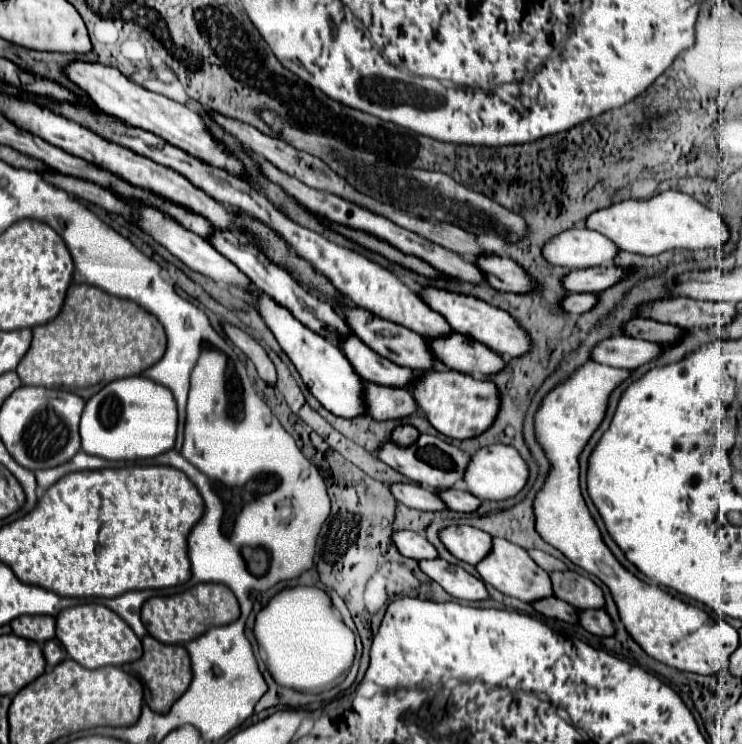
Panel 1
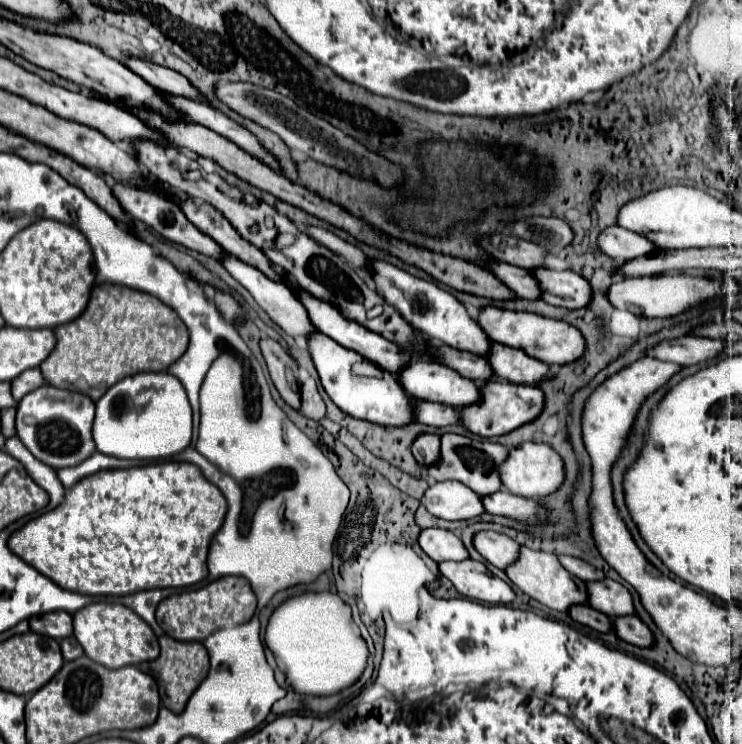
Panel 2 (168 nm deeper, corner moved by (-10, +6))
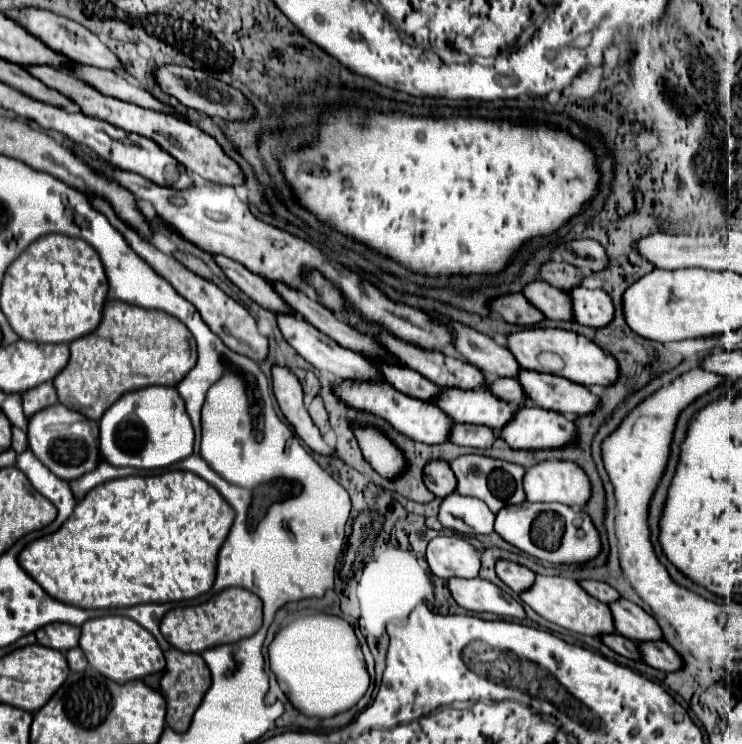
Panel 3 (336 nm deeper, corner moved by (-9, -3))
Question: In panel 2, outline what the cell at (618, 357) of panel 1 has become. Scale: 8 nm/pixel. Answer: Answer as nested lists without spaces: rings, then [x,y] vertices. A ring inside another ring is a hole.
[[[677,337],[669,341],[659,341],[647,355],[659,361],[671,361],[677,365],[695,365],[715,357],[725,347],[725,341],[713,341],[705,337]]]

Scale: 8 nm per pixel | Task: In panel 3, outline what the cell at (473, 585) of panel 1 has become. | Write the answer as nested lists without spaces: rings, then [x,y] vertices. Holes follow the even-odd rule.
[[[470,578],[470,580],[448,580],[452,598],[466,610],[472,612],[492,612],[504,618],[524,618],[524,608],[520,602],[516,602],[508,592],[494,586],[488,580],[482,578]]]

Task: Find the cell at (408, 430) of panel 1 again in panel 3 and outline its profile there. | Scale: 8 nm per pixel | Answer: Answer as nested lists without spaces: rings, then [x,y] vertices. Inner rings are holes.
[[[434,462],[426,466],[426,486],[434,496],[446,498],[456,490],[456,476],[448,464]]]

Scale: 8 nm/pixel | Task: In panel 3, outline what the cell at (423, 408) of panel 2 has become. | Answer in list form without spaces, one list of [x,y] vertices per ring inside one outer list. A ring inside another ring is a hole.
[[[454,424],[454,432],[450,434],[450,440],[458,446],[472,446],[484,450],[498,440],[498,434],[492,428],[478,424]]]

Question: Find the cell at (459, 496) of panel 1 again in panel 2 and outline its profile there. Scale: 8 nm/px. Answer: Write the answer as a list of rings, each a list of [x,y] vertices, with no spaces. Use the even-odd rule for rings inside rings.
[[[497,491],[497,493],[485,495],[481,497],[481,503],[487,513],[513,517],[527,523],[535,523],[537,519],[543,517],[543,509],[537,505],[537,501],[515,497],[509,491]]]

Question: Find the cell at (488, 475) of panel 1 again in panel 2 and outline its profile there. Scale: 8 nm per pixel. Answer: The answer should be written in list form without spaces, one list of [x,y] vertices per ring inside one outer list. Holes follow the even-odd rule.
[[[521,443],[515,449],[509,449],[507,459],[499,465],[499,479],[503,489],[519,497],[543,497],[553,493],[563,481],[563,461],[561,457],[547,447],[545,443]]]

